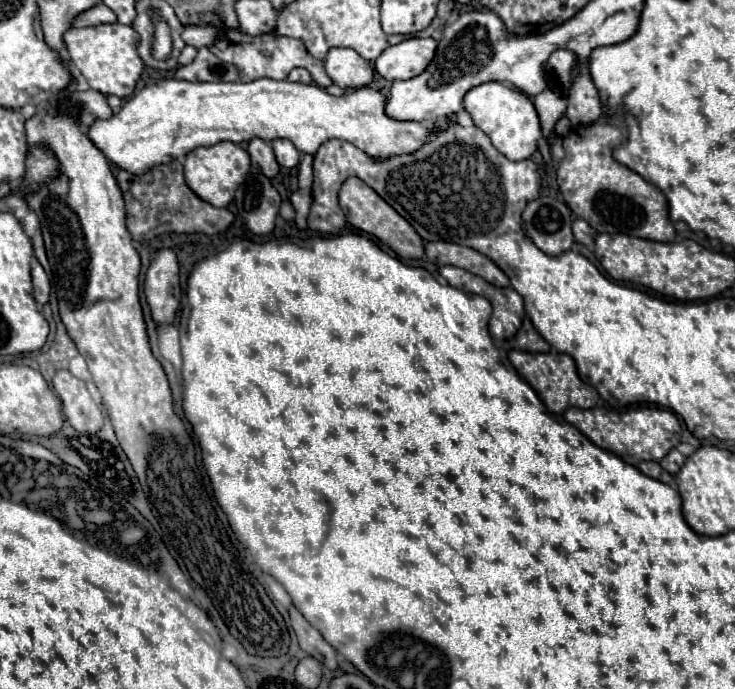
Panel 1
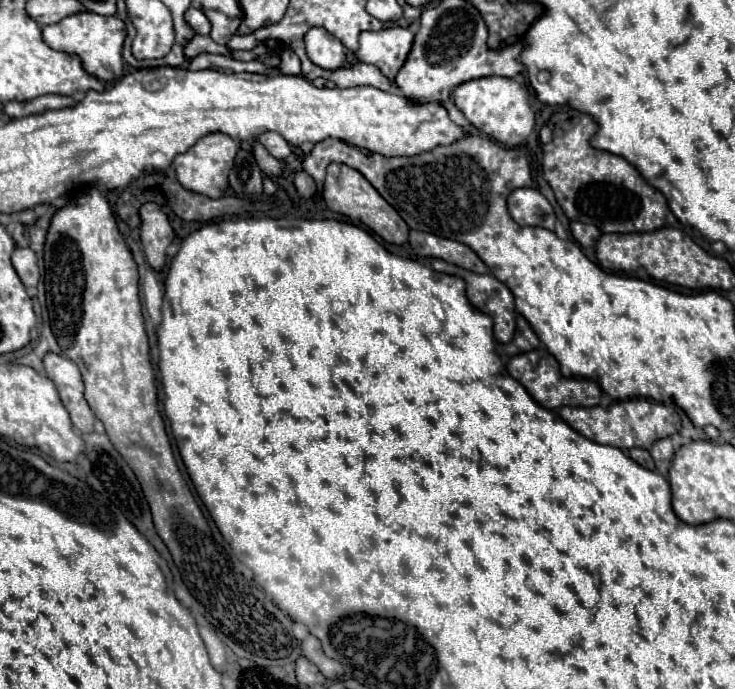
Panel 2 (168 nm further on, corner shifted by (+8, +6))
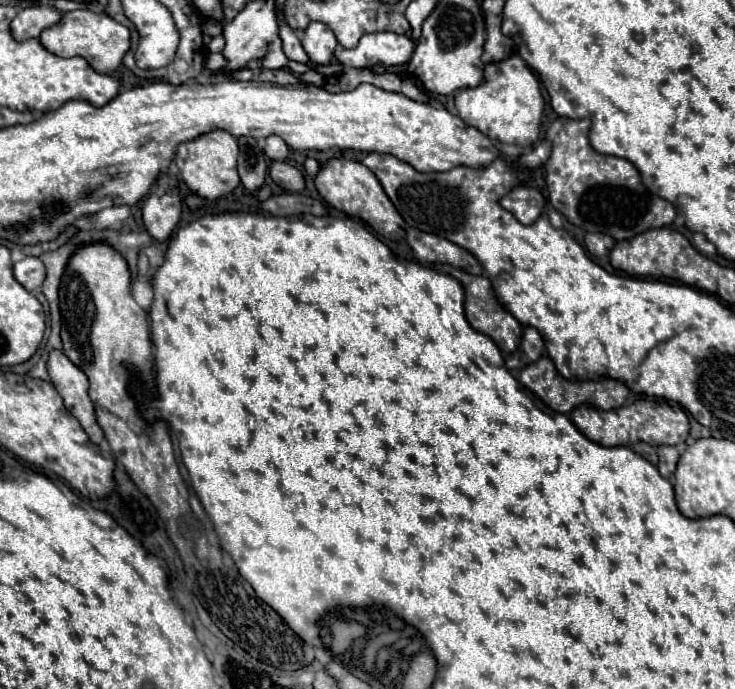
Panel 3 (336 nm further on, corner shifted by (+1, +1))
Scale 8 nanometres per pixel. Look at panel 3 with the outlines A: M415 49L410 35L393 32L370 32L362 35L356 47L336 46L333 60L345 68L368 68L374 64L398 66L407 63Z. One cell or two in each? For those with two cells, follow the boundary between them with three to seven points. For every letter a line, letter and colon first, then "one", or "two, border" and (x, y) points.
A: one

